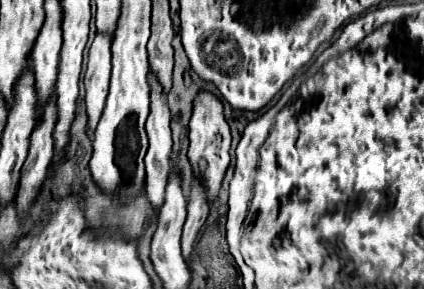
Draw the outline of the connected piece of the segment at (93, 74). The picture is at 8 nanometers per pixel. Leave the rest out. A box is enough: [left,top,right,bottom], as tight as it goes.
[85,36,111,140]

